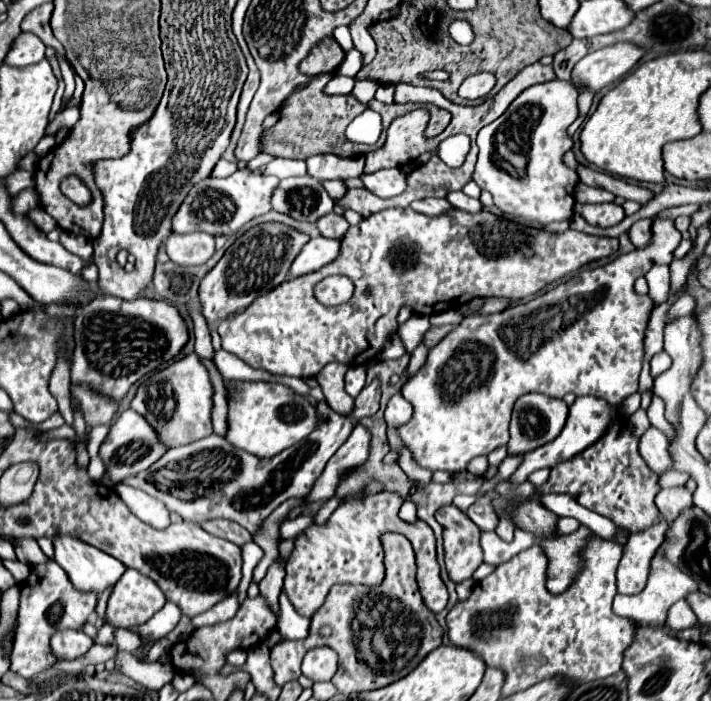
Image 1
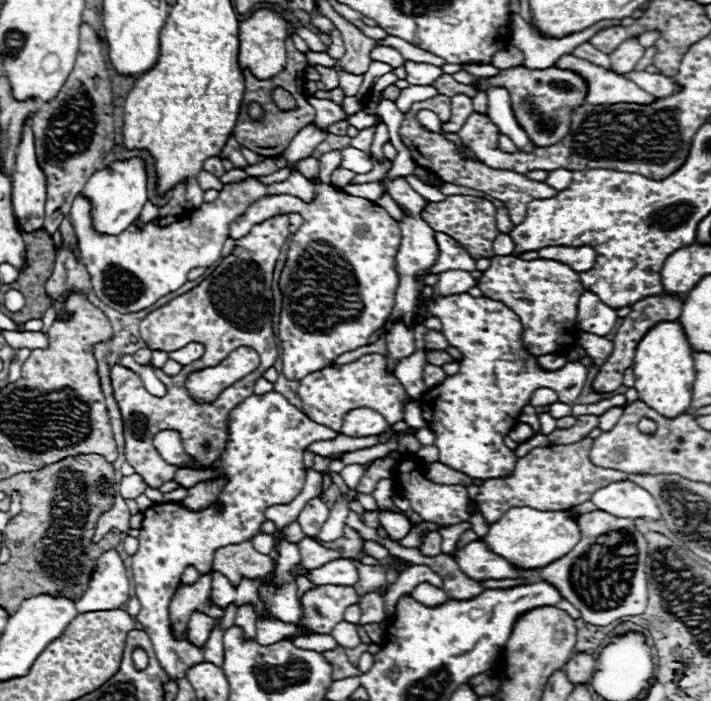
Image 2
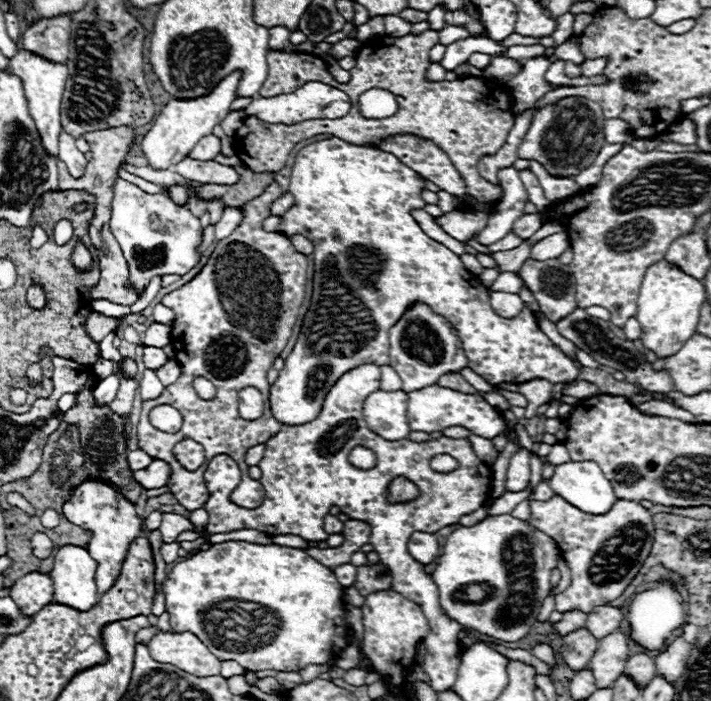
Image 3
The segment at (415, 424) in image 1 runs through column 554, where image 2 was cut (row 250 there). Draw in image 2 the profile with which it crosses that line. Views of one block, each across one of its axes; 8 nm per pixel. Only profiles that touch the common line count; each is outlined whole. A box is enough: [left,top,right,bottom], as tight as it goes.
[230,184,400,380]

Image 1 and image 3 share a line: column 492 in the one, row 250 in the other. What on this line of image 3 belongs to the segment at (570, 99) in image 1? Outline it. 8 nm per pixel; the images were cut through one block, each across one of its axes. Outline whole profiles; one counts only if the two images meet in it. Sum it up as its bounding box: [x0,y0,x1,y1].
[110,180,202,294]

